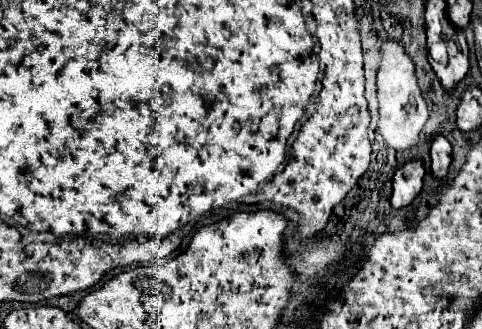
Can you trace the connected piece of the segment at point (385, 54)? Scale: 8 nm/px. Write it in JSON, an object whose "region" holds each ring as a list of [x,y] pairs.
{"region":[[[389,38],[381,46],[381,64],[377,68],[377,100],[379,100],[379,134],[395,150],[407,150],[419,142],[419,132],[427,122],[427,104],[421,96],[415,76],[415,64],[403,44]]]}

